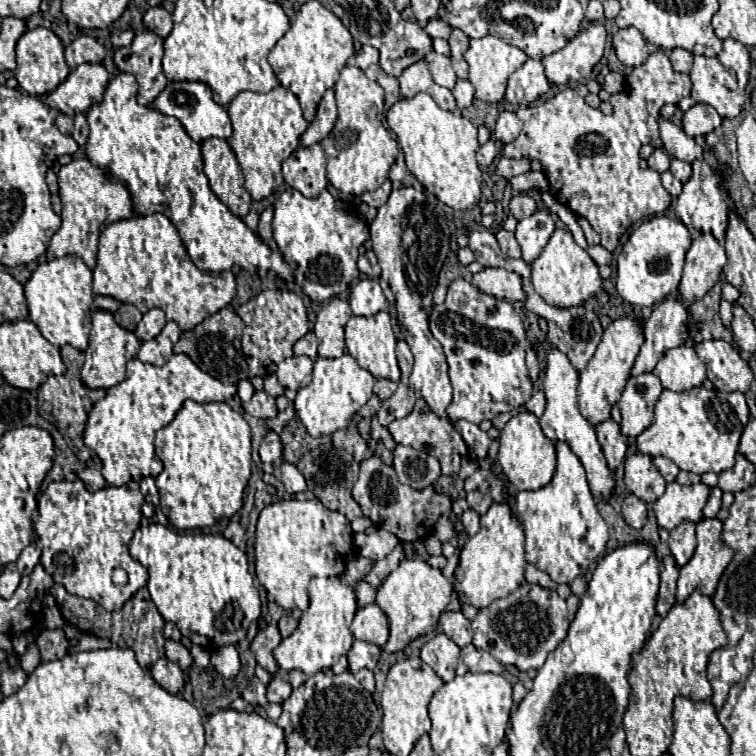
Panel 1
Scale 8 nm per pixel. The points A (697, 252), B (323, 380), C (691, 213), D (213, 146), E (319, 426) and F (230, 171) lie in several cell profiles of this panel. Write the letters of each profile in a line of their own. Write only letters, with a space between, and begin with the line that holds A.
A
B E
C
D F

